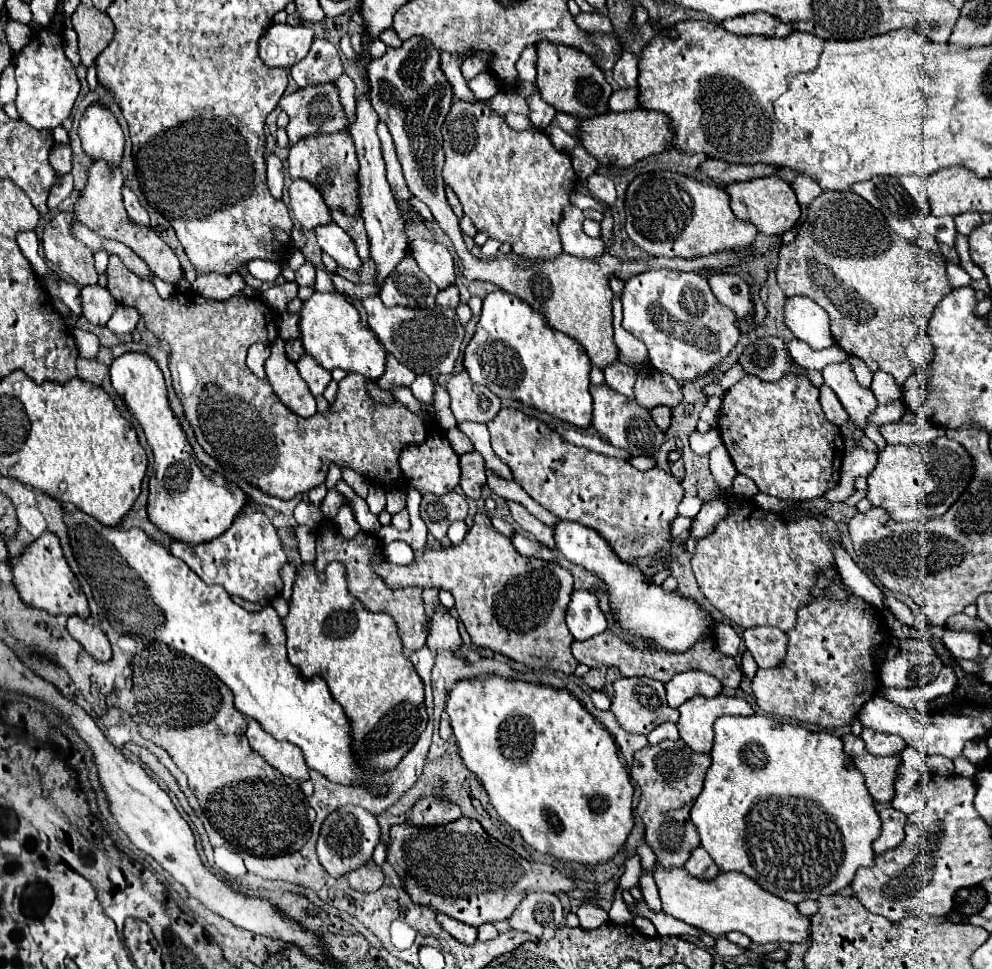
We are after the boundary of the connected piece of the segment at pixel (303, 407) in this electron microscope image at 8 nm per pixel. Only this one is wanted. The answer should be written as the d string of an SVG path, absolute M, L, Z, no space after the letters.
M277 337L271 345L271 357L265 361L265 371L273 391L287 409L299 417L311 417L317 413L315 397L301 379L295 363L287 359L285 341L281 337Z

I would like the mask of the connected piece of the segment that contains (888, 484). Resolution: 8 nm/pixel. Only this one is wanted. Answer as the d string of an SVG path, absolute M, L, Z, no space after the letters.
M939 437L931 445L887 445L879 453L879 463L867 477L867 499L875 507L883 507L897 521L931 519L947 513L959 499L973 477L973 459L961 443Z

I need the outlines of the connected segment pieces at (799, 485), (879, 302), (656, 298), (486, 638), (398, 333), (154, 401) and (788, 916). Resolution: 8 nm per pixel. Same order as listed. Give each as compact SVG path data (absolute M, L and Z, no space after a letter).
M789 373L779 381L767 383L751 375L741 377L723 397L719 413L721 441L727 447L737 471L751 477L759 491L783 501L811 501L821 497L839 481L839 467L845 453L843 437L837 425L829 423L819 405L819 389L811 385L807 373Z
M823 191L811 201L809 215L799 227L795 241L781 247L777 281L787 297L807 295L829 313L833 337L845 353L863 361L877 361L879 369L891 373L897 385L903 385L913 371L911 361L905 355L905 337L913 337L917 323L921 319L929 321L939 299L949 293L945 267L945 259L899 237L887 225L885 217L853 191Z
M659 269L659 271L639 273L625 283L621 301L625 311L623 327L647 345L651 367L655 367L661 373L669 373L683 385L689 385L697 377L705 375L711 367L715 367L723 357L729 355L729 351L735 347L739 339L735 317L731 315L731 311L727 311L727 307L723 307L715 299L707 277L697 275L697 271L685 273L673 269Z
M477 513L473 517L473 527L469 529L467 537L459 545L451 545L449 549L425 549L423 555L415 557L415 561L405 567L393 565L385 561L381 553L375 553L371 559L371 569L391 589L417 585L417 587L437 587L437 589L451 591L451 595L455 597L455 609L459 613L459 619L463 621L475 645L487 647L491 651L497 651L513 661L519 661L531 667L551 667L555 671L563 671L565 675L573 675L577 667L577 659L571 655L571 643L575 639L565 625L565 611L573 591L571 573L559 567L557 563L547 563L547 561L519 555L511 539L497 533L487 515Z
M365 297L363 307L367 311L367 323L377 333L383 347L405 367L417 371L419 375L449 375L453 363L459 355L465 327L459 323L455 309L451 307L427 307L427 309L409 309L409 307L385 307L379 297Z
M125 353L111 363L109 373L115 391L119 391L133 417L141 423L147 443L155 455L155 471L149 481L149 519L169 537L189 543L211 541L225 533L233 519L241 513L247 497L233 481L209 469L195 457L193 447L189 445L185 431L169 405L159 365L147 353Z
M655 863L653 879L661 895L663 913L699 931L705 931L707 935L719 937L731 931L739 931L755 943L803 943L809 937L811 921L803 919L795 905L771 895L741 873L719 873L715 879L697 879L683 867L665 869Z

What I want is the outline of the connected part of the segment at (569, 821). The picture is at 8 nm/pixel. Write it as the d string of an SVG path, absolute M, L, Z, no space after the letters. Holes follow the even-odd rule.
M499 675L459 681L449 691L447 709L463 763L483 783L495 811L539 853L577 863L609 861L633 829L633 785L611 735L565 689L515 681ZM503 725L503 753L499 731Z

